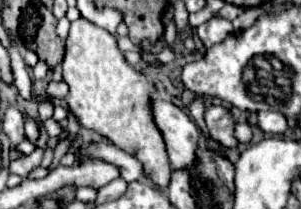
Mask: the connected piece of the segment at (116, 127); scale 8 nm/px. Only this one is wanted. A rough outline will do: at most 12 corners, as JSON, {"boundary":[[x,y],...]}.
{"boundary":[[79,17],[61,65],[71,113],[171,177],[155,87],[117,37]]}

